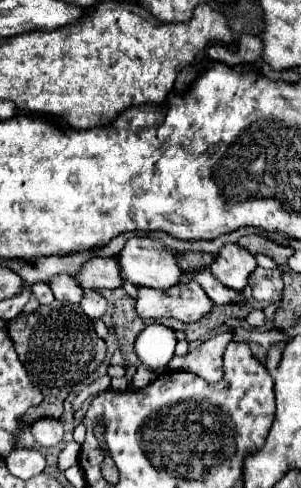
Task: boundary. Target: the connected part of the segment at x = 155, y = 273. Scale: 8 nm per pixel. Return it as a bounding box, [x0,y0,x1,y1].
[117,238,181,290]

